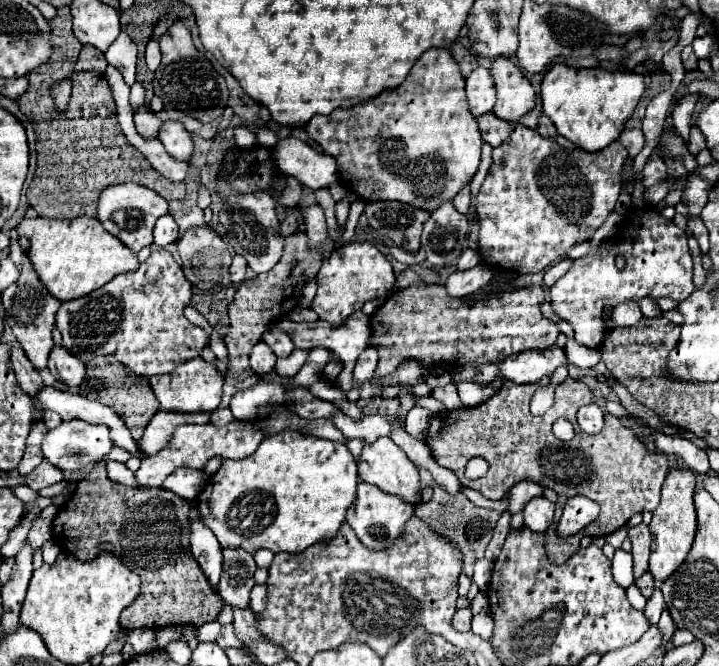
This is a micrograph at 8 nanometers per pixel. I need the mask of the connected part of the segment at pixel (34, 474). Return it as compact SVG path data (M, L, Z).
M42 462L38 468L34 468L30 474L24 476L24 484L30 486L32 490L40 490L40 488L46 488L46 486L52 486L56 482L64 480L64 474L60 468L54 468L50 462Z

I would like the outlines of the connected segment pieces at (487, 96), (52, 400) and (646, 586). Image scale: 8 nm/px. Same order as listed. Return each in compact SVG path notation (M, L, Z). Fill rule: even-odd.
M478 68L470 72L470 76L466 78L466 96L472 116L478 118L486 112L492 112L496 102L496 88L486 68Z
M42 388L38 392L38 400L46 410L54 410L62 416L62 420L86 420L88 424L102 424L110 430L110 440L114 446L128 450L132 456L142 458L142 452L126 428L124 420L106 404L88 400L80 394L60 392L54 388Z
M650 572L642 574L642 576L636 580L636 586L640 588L640 592L642 592L644 598L650 598L652 592L654 592L654 578L652 578L652 574L650 574Z

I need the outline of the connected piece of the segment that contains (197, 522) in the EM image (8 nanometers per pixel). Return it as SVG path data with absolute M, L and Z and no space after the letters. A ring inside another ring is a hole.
M192 506L190 510L190 552L194 560L202 568L204 576L210 580L210 586L216 588L222 572L222 546L216 536L202 524L198 510Z

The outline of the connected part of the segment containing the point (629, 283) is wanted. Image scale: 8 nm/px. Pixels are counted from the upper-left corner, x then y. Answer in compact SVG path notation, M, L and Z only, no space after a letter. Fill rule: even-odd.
M644 204L642 208L634 208L630 212L630 216L620 222L620 226L626 226L626 228L622 228L622 232L616 232L612 236L612 244L606 242L600 246L592 246L588 254L572 260L570 270L550 288L550 304L552 304L554 314L558 318L566 320L574 330L574 340L588 348L598 348L606 336L606 320L602 314L604 310L610 310L626 300L640 302L644 296L650 296L654 300L668 296L668 298L680 302L680 300L686 300L686 296L690 296L690 292L694 292L694 284L692 284L694 266L692 266L690 250L688 250L688 234L682 228L678 228L674 224L674 220L664 218L660 212L652 210L650 204ZM619 254L626 258L624 270L618 270L614 264L614 260Z

